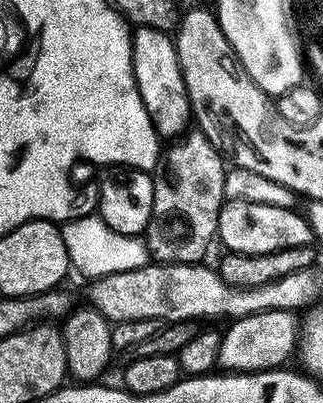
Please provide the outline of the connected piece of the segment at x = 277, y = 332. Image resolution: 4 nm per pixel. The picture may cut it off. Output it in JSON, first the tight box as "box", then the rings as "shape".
{"box":[218,311,299,374],"shape":[[[268,311],[267,313],[255,314],[249,318],[238,319],[235,322],[232,322],[228,327],[230,327],[227,333],[224,332],[221,340],[221,347],[219,353],[218,366],[223,368],[226,372],[236,373],[236,374],[257,374],[263,371],[274,371],[280,370],[283,366],[286,366],[286,363],[289,357],[293,354],[296,354],[296,351],[299,347],[299,323],[295,321],[296,316],[290,311]]]}

